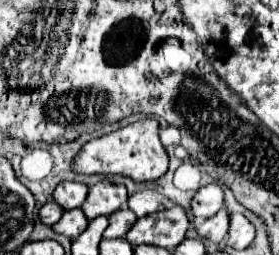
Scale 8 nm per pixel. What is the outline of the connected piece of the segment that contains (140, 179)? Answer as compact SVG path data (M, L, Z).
M141 119L127 127L117 129L115 133L103 135L99 139L87 141L79 155L73 159L73 171L81 175L123 175L135 183L147 183L163 177L169 169L169 157L159 141L159 123L157 119Z

